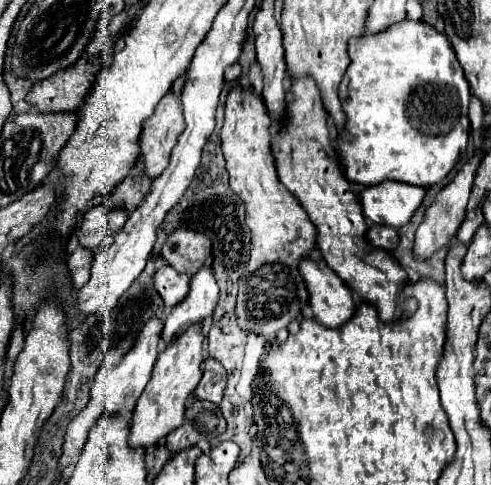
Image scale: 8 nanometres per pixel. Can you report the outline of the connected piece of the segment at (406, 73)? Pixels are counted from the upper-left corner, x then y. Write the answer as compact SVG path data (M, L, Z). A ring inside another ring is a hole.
M406 19L398 25L392 25L386 33L350 39L348 53L348 87L340 93L342 109L348 115L348 123L338 133L336 149L346 165L346 177L350 181L366 185L360 197L364 217L376 225L390 225L394 229L400 229L410 223L412 215L422 205L426 197L424 187L440 183L466 153L470 133L470 89L448 37L438 33L434 25L424 21Z

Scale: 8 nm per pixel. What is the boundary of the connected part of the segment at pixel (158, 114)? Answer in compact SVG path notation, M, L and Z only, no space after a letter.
M168 93L142 125L140 159L146 177L156 179L162 175L178 133L182 133L182 109L178 109L178 95Z

